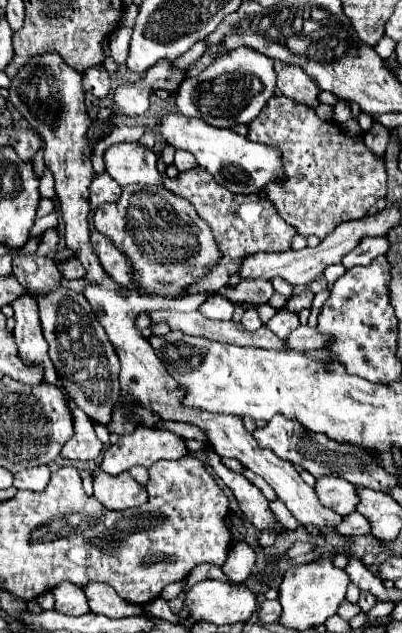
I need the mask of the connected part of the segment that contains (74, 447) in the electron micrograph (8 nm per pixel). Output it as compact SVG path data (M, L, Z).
M67 397L71 413L73 413L73 421L75 421L75 435L63 445L61 457L63 459L95 459L99 457L103 443L99 441L99 437L95 435L93 423L91 419L79 411L79 407L75 407L75 403Z

